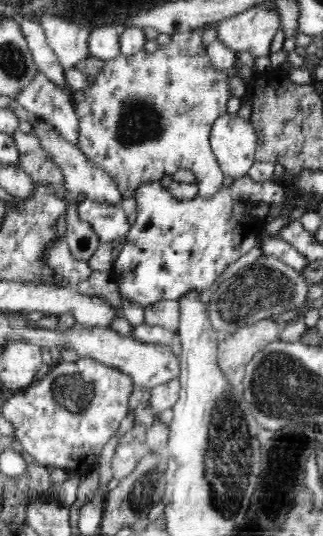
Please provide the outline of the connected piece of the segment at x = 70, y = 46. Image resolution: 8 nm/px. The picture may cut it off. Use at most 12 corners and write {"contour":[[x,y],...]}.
{"contour":[[41,16],[47,44],[64,70],[89,55],[89,28]]}

